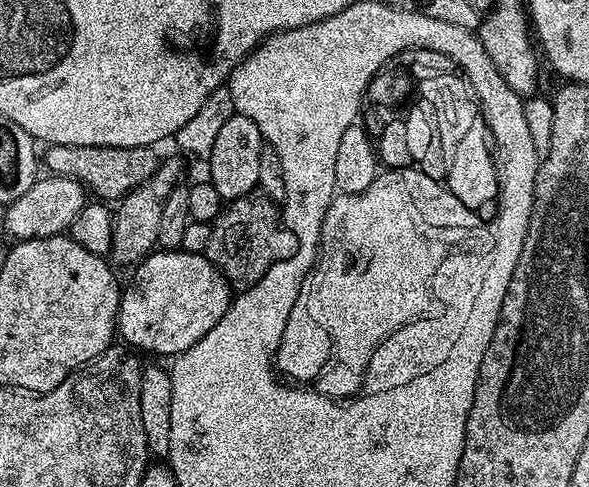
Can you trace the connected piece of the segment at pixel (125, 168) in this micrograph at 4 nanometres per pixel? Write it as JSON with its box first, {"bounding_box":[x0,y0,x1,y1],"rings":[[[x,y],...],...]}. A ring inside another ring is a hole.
{"bounding_box":[43,145,158,203],"rings":[[[50,145],[44,150],[43,165],[55,177],[70,177],[85,186],[94,198],[105,203],[113,203],[126,197],[135,187],[139,187],[157,169],[158,150],[143,147],[83,147],[82,145]]]}

